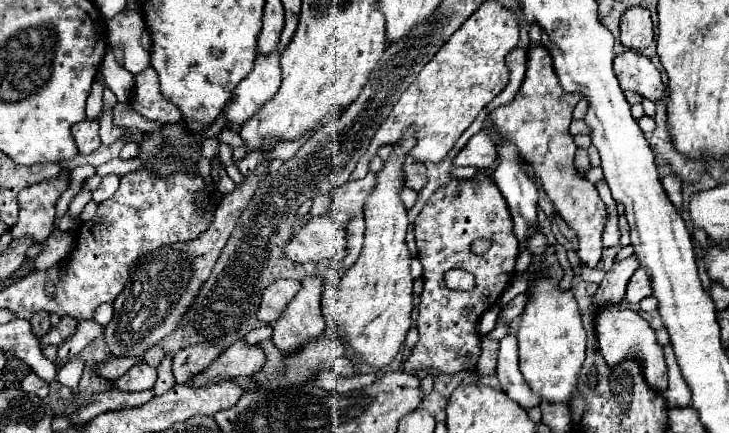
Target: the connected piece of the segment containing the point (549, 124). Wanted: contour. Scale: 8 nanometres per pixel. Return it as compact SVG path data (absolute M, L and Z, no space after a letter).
M542 45L528 49L528 69L522 87L518 89L512 103L498 107L490 113L490 123L484 131L492 135L492 125L508 139L514 141L524 161L528 161L534 173L542 179L546 195L556 205L558 215L578 233L578 257L586 267L596 267L602 257L602 229L606 223L606 207L596 191L596 187L584 177L576 175L574 153L576 145L568 133L572 121L572 111L582 95L566 95L552 67L550 51Z

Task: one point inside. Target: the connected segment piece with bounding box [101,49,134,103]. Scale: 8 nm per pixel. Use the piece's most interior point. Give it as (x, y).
(121, 82)

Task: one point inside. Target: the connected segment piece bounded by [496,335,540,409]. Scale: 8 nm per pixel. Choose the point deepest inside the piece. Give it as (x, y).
(514, 385)

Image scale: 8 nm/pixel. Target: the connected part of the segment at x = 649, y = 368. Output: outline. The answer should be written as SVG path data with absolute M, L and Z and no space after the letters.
M610 305L606 313L598 313L598 351L604 357L608 365L618 365L624 357L638 357L642 361L642 371L652 389L658 389L660 393L666 391L668 387L668 377L666 377L666 363L662 355L662 347L656 343L654 329L644 321L636 311L630 311L628 307Z

